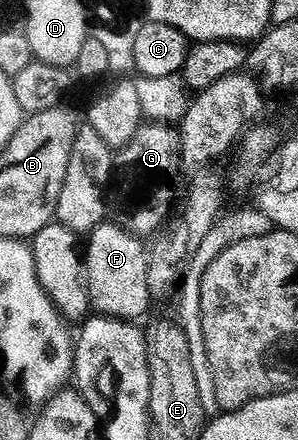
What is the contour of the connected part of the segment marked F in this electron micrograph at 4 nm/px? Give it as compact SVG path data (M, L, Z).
M110 219L85 238L84 280L86 294L90 297L90 309L103 317L115 317L119 321L137 322L152 305L148 291L148 249L139 238L129 233L121 224L113 225Z

